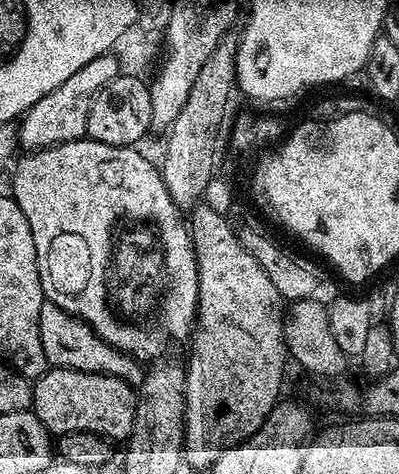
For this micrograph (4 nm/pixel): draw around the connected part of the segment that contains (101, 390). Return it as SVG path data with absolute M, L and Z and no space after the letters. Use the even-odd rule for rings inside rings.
M49 368L32 385L31 411L49 435L94 432L109 440L127 439L136 415L137 391L122 378L109 374L78 372L70 368Z

